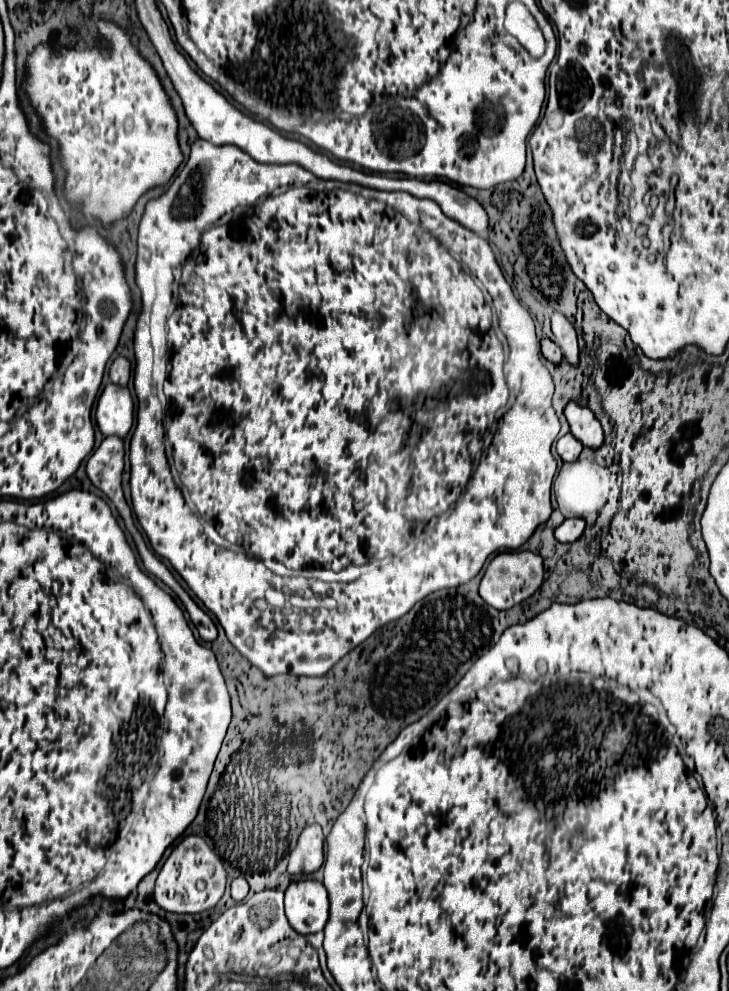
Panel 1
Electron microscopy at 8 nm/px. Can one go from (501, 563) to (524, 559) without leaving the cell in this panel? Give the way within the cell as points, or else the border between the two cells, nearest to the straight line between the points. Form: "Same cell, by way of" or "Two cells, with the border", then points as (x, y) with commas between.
Same cell, by way of (512, 563)

